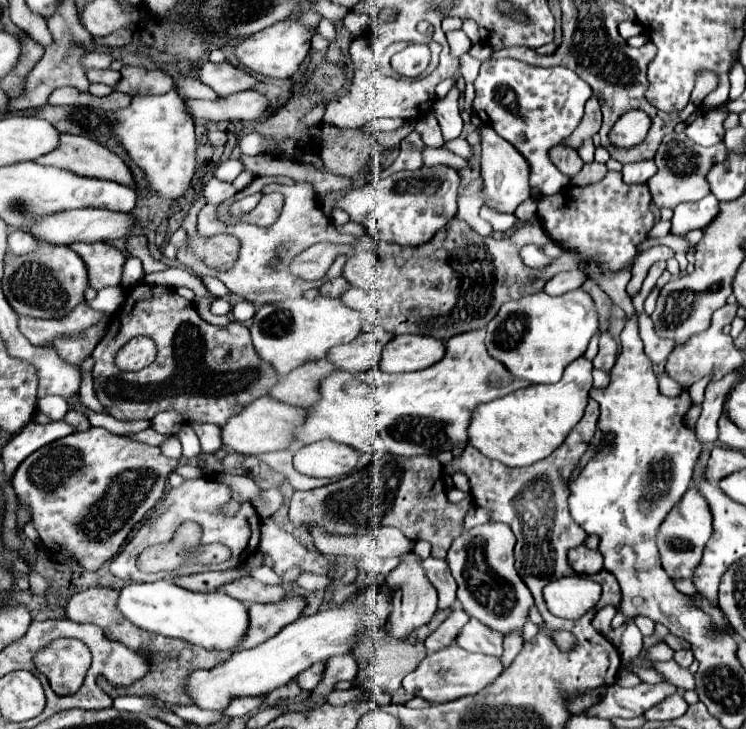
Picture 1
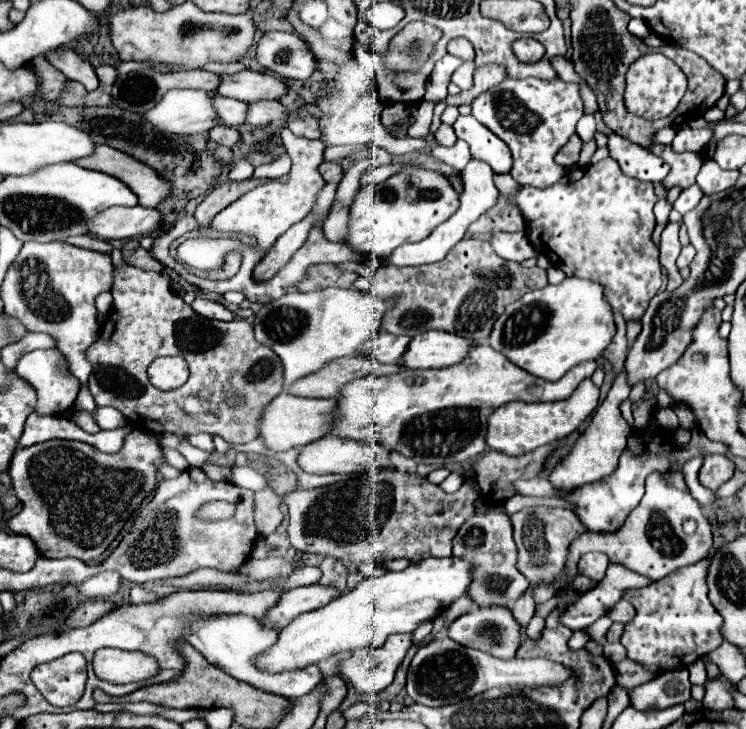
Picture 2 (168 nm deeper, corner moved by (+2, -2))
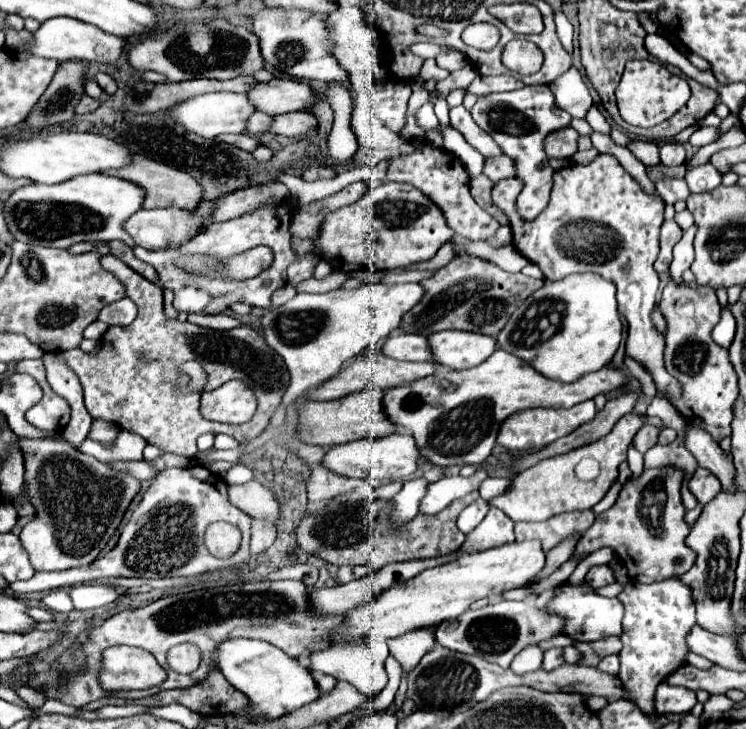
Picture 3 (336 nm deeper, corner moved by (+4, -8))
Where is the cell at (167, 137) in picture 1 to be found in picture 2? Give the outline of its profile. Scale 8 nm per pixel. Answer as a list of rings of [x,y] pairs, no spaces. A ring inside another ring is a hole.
[[[171,89],[163,99],[145,113],[145,119],[155,125],[159,131],[167,135],[195,135],[195,133],[207,133],[217,123],[217,111],[213,107],[213,97],[217,91],[201,91],[201,89]]]

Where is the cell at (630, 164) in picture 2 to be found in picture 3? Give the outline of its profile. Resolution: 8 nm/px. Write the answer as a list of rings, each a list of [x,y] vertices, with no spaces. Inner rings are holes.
[[[593,105],[591,109],[589,109],[589,115],[587,115],[587,123],[593,127],[593,131],[599,131],[599,133],[603,133],[603,135],[609,135],[611,133],[611,125],[605,121],[605,117],[603,117],[603,113]]]

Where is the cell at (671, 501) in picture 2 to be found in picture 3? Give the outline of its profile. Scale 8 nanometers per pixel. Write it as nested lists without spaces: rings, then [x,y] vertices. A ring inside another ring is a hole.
[[[675,467],[643,469],[639,477],[625,483],[619,499],[611,509],[597,515],[593,527],[577,541],[571,559],[583,559],[597,549],[609,547],[629,569],[629,577],[637,583],[653,583],[687,573],[697,555],[685,545],[691,525],[685,521],[687,509],[681,501],[683,473]]]

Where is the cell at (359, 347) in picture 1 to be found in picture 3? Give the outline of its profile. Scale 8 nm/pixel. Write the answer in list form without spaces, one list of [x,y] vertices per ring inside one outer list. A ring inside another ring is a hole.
[[[399,330],[398,335],[387,337],[381,353],[397,359],[397,361],[427,361],[429,355],[429,343],[427,337],[415,335],[415,333],[405,333]]]

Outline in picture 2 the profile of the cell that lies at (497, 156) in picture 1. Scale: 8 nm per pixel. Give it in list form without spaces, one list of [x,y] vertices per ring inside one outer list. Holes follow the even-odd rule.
[[[459,115],[453,127],[457,137],[471,147],[471,155],[475,159],[489,163],[495,173],[511,171],[513,159],[507,145],[503,145],[503,141],[499,141],[499,137],[495,137],[495,133],[491,133],[485,125],[475,121],[473,115],[467,115],[467,117]]]

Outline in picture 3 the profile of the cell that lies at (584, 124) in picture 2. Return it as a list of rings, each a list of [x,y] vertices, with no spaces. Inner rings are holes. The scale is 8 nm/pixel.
[[[571,67],[565,75],[555,79],[551,85],[551,91],[557,99],[557,105],[565,111],[569,111],[575,119],[585,119],[587,111],[593,105],[593,99],[589,95],[587,85],[583,83],[583,77],[575,67]]]

